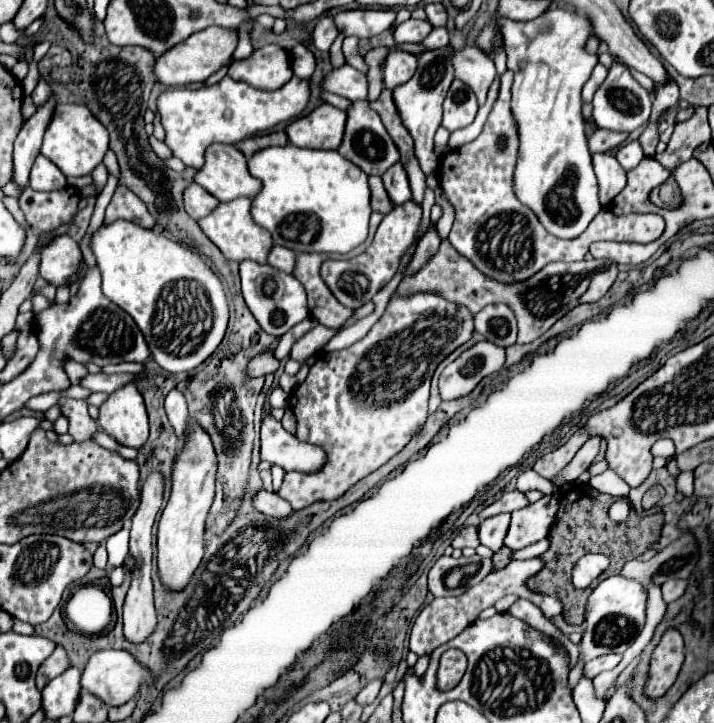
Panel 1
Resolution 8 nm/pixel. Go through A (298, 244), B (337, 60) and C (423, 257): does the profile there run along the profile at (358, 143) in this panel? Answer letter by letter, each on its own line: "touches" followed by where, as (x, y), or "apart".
A: touches (352, 163)
B: apart
C: apart

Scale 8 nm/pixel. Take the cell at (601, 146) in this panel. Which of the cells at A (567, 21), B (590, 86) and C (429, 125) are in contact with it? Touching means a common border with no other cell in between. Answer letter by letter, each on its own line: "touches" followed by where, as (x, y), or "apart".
A: touches (587, 145)
B: apart
C: apart

